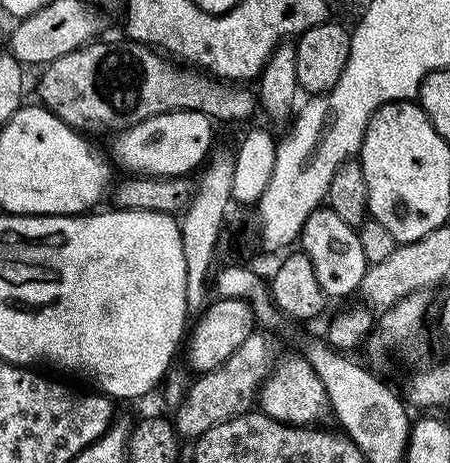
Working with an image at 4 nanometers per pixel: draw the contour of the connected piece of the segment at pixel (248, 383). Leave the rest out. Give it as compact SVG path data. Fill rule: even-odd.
M254 332L242 343L242 348L238 348L238 352L234 352L234 356L230 356L230 360L226 360L222 364L218 364L218 368L207 370L206 373L199 375L187 387L184 399L179 406L175 407L174 425L176 433L181 439L195 440L201 438L210 428L214 428L223 422L229 422L231 418L237 418L243 414L249 413L253 409L254 403L257 401L260 385L268 378L274 365L274 357L276 346L272 343L273 335L268 332Z

